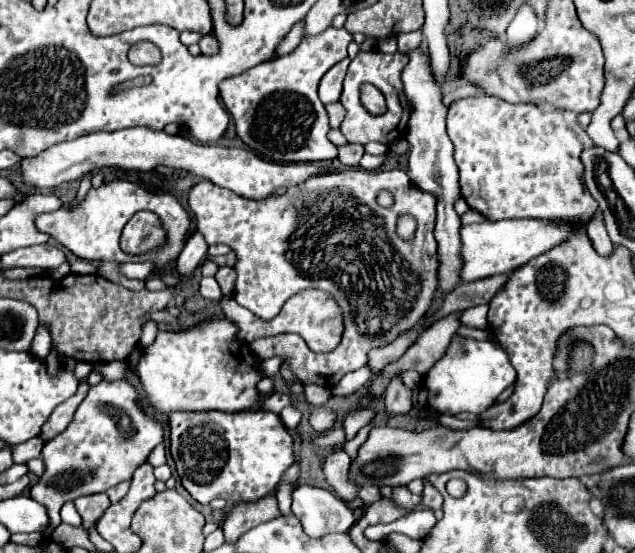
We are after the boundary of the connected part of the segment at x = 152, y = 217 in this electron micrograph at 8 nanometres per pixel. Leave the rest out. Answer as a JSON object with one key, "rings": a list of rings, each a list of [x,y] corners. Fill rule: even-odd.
{"rings":[[[139,211],[131,217],[131,221],[123,229],[121,249],[125,253],[135,255],[163,245],[163,241],[165,241],[165,231],[159,225],[157,215],[149,211]]]}

